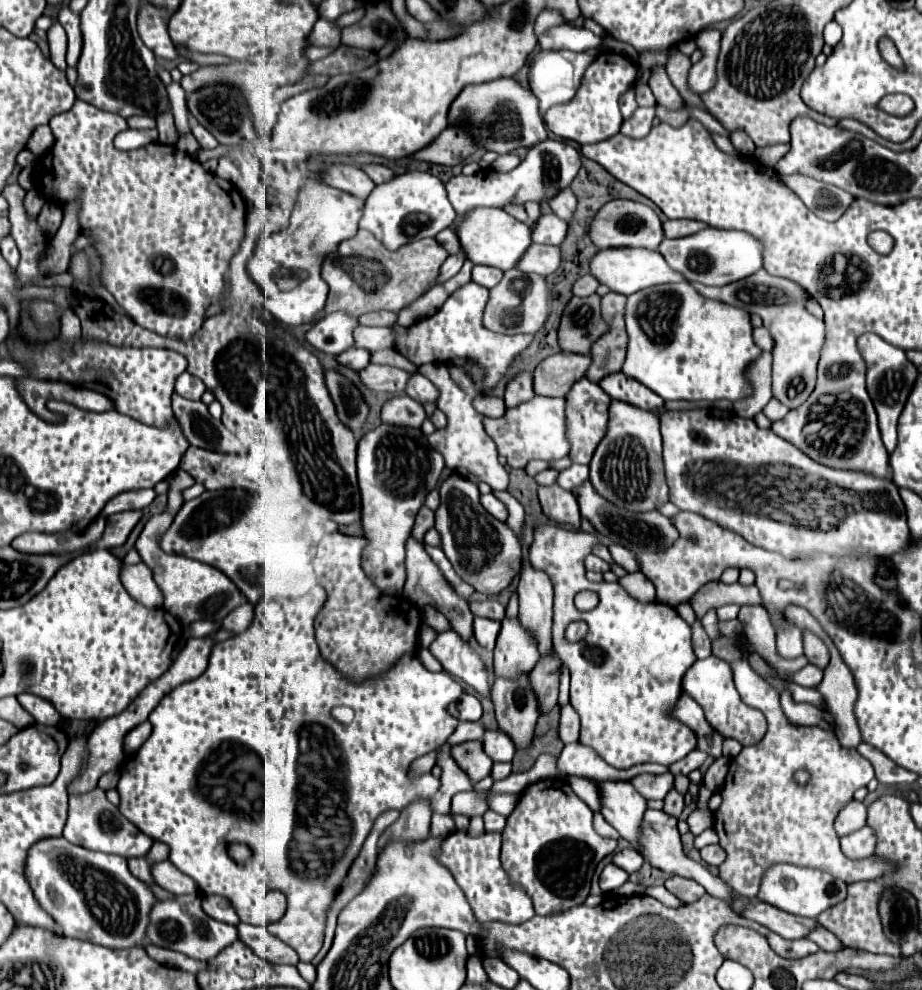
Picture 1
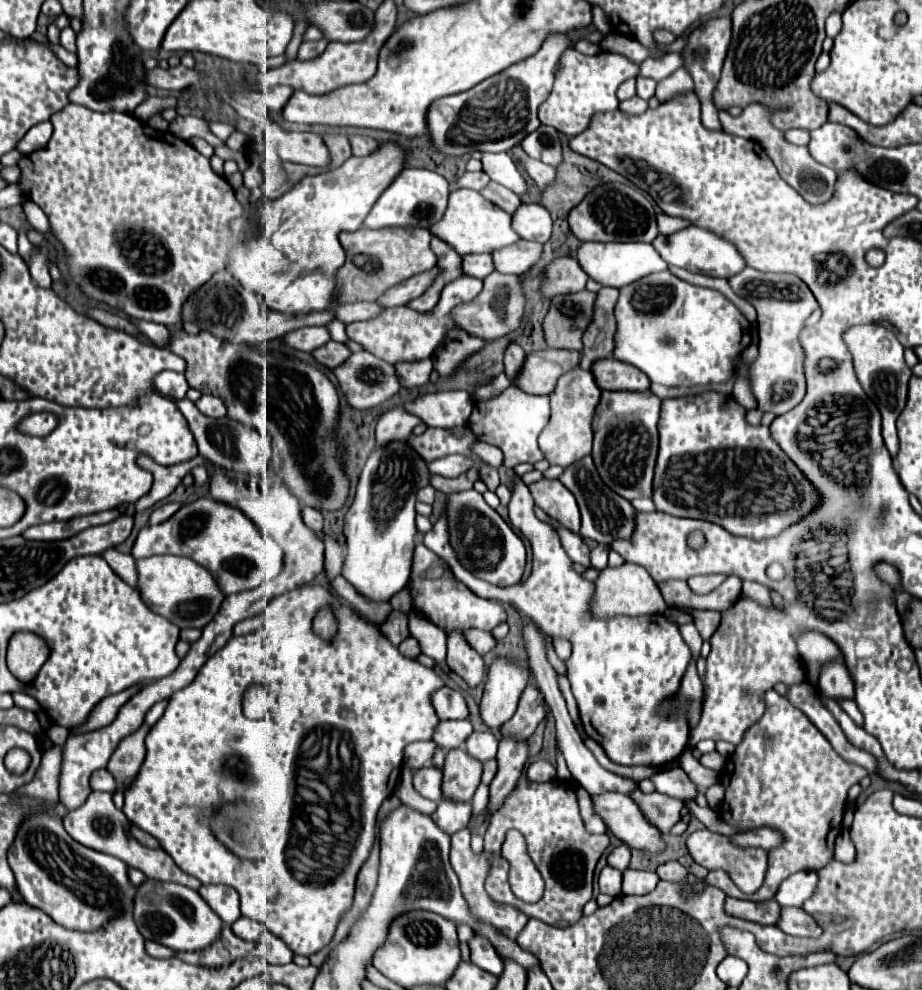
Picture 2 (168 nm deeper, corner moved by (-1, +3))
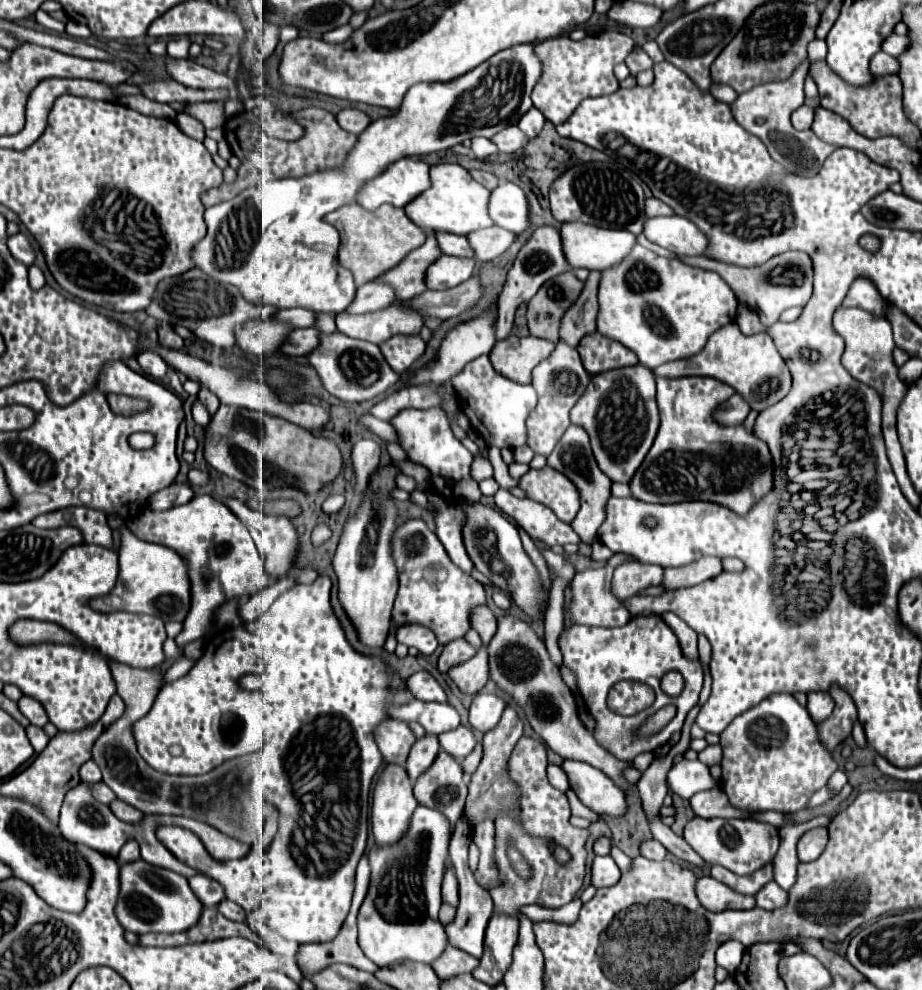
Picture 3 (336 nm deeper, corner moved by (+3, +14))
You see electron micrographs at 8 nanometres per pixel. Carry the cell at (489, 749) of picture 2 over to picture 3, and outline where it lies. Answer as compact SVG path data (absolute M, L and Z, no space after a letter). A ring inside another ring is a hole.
M457 727L455 731L449 731L449 733L441 733L439 737L439 743L441 747L453 755L453 757L459 757L459 759L465 759L473 747L477 745L477 737L473 733L471 727Z

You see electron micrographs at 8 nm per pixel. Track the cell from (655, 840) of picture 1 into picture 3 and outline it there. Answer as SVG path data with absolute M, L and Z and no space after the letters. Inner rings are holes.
M565 759L561 767L569 777L571 789L593 813L599 817L623 817L627 813L625 795L613 785L613 781L609 781L609 777L605 777L605 773L573 759Z

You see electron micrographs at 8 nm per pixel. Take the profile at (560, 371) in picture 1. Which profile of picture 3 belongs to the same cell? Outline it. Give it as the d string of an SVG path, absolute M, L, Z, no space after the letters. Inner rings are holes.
M511 335L505 341L497 341L495 347L491 349L489 357L491 357L491 363L493 363L497 373L505 375L507 379L511 379L515 383L531 383L531 371L543 359L547 359L553 353L553 349L555 349L555 343L551 343L547 339L539 339L539 337L525 337L525 339L521 339L521 337Z

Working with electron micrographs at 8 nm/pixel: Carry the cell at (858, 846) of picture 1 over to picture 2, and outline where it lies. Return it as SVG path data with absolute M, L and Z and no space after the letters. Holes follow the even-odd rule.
M843 830L835 840L835 858L841 862L853 862L853 858L855 858L855 846L853 846L847 830Z

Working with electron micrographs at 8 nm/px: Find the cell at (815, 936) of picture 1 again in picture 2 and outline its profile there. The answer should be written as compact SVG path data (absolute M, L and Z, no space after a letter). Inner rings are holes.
M781 908L777 926L789 936L821 936L821 928L803 908Z

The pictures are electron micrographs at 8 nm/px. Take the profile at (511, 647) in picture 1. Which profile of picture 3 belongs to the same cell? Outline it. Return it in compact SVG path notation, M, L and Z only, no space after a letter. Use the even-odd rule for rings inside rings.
M479 691L469 707L469 723L473 729L485 733L493 729L493 725L497 725L503 709L505 709L505 699L499 693Z

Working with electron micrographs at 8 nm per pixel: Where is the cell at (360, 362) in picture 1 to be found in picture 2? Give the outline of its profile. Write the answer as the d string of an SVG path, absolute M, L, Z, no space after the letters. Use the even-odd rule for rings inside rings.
M331 340L329 344L323 344L321 348L315 348L313 358L315 358L319 364L327 366L327 368L335 368L335 366L343 364L349 354L351 354L351 352L349 352L349 348L347 348L345 344Z

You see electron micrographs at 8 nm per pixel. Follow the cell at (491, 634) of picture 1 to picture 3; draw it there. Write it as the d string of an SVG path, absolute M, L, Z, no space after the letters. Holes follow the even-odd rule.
M465 637L453 639L443 647L443 653L439 657L437 667L439 667L439 671L449 671L449 667L473 657L473 653L475 653L475 647Z

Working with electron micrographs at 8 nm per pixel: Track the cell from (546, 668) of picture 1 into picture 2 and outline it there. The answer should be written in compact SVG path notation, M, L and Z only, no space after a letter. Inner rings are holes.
M527 686L521 694L517 712L509 722L501 726L501 736L513 736L513 740L529 740L529 736L535 732L537 724L545 718L541 694L535 686Z

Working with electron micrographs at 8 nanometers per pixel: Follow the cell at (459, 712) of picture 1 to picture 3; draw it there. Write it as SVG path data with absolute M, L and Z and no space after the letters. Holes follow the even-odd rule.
M419 671L409 677L409 689L413 689L413 695L419 701L435 701L435 703L447 703L447 693L443 687L435 681L435 677L427 671Z

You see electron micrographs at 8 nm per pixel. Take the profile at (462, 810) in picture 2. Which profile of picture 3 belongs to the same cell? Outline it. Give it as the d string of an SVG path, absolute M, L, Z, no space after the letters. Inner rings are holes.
M425 805L417 807L413 813L413 829L409 829L409 837L401 845L393 845L393 849L377 849L369 851L369 863L373 869L369 893L359 909L359 945L363 953L379 967L393 967L403 961L419 961L431 965L449 945L445 927L439 921L439 907L441 907L441 881L445 873L445 859L447 847L451 837L451 823L449 819L435 809Z

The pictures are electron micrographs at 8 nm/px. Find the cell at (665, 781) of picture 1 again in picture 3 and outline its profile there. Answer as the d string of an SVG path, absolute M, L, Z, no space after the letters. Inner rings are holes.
M681 759L671 767L671 771L667 773L667 783L671 791L683 799L689 799L695 793L717 785L713 783L713 777L707 765L703 765L701 761L689 761L689 759Z

